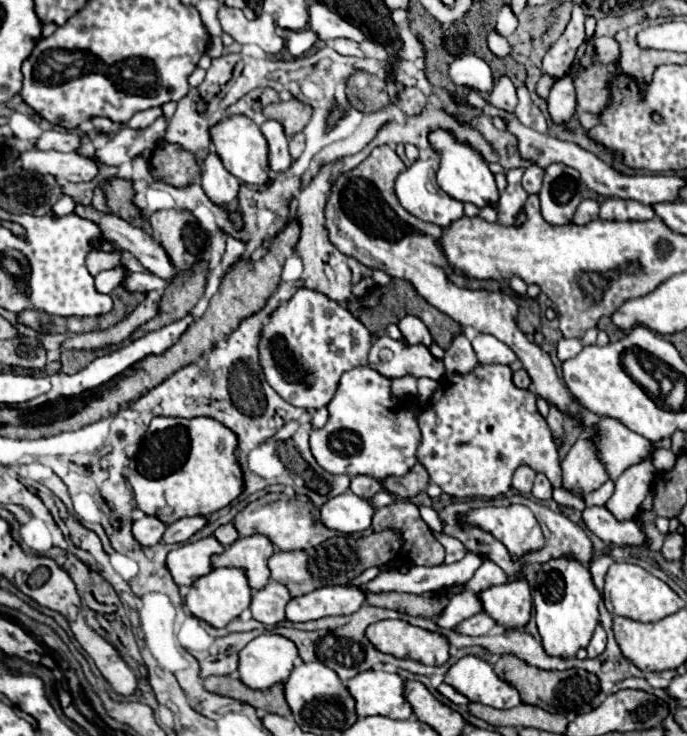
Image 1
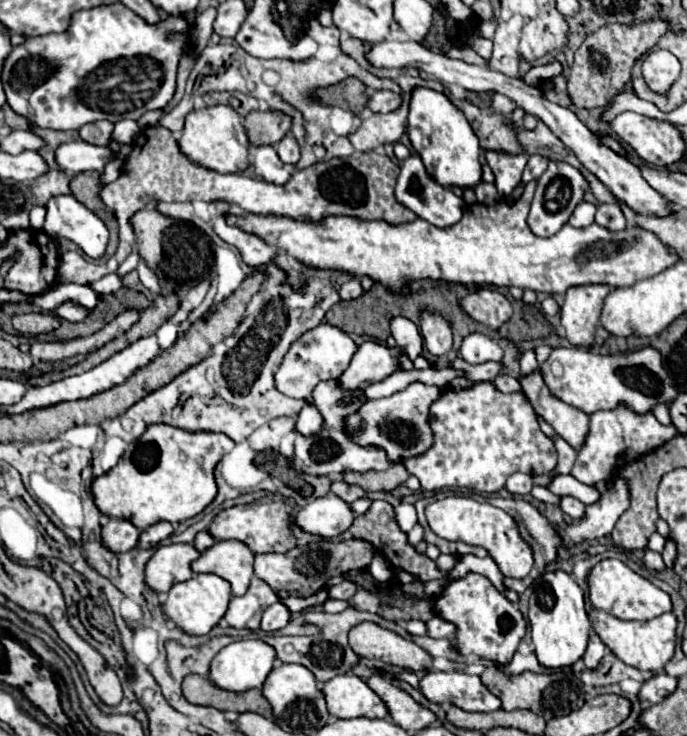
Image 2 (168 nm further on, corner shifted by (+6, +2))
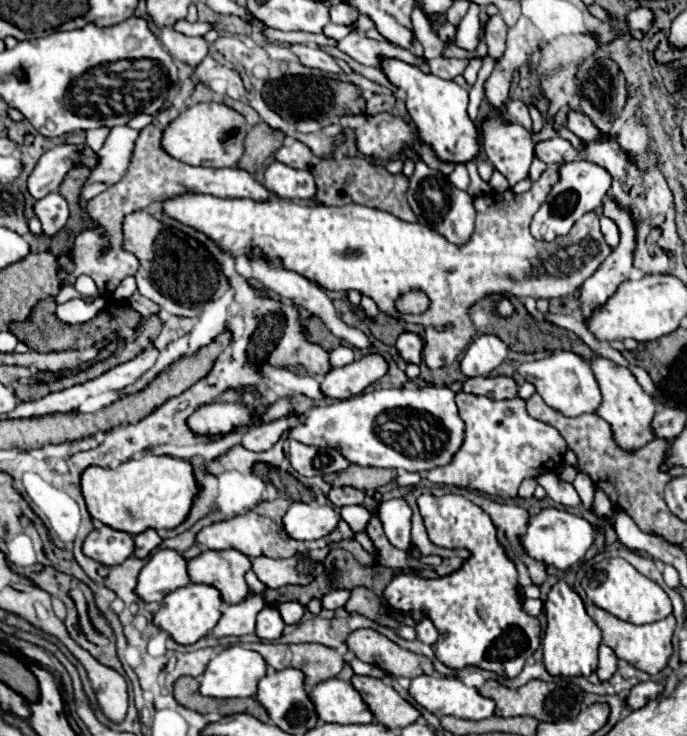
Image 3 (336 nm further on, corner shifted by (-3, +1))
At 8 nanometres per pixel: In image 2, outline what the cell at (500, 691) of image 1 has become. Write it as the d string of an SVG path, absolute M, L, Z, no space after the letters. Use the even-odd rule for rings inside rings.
M427 672L419 680L421 694L435 704L449 702L465 712L493 712L501 708L495 698L479 680L461 672Z

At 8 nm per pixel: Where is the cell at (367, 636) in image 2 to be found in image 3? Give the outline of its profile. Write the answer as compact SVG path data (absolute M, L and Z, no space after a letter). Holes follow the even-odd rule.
M358 629L350 633L346 645L360 661L376 663L392 677L414 679L418 675L434 673L434 665L428 657L404 649L372 629Z

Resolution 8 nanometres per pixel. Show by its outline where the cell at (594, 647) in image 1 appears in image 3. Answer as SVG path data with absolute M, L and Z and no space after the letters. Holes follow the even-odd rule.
M600 643L600 659L598 659L598 669L596 669L600 681L606 681L606 679L610 679L614 675L616 663L618 663L618 659L616 659L614 651L608 645Z

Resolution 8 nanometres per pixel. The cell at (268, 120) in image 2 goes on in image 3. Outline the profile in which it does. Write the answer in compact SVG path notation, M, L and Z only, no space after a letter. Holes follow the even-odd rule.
M264 121L254 125L244 139L244 149L246 151L240 159L240 167L254 175L262 167L262 163L282 147L284 137L286 135L282 131L270 129Z

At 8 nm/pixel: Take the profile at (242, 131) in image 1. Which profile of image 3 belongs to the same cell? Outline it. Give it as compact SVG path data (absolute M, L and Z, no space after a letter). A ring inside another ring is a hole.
M198 103L180 113L162 135L162 147L174 159L198 167L238 167L244 153L244 117L222 103Z

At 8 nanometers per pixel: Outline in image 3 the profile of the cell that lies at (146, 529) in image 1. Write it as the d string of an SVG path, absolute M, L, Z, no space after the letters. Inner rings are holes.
M98 523L84 541L84 553L102 565L120 565L134 553L134 537Z

